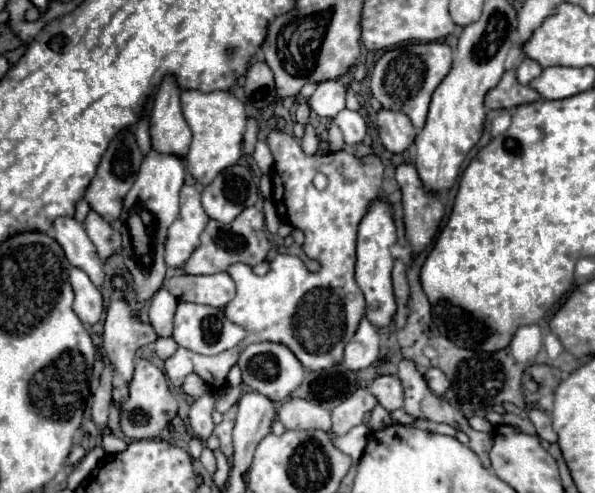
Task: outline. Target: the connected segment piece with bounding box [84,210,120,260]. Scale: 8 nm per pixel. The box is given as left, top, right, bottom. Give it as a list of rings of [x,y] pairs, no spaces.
[[[94,210],[88,212],[84,228],[90,236],[90,240],[96,244],[98,254],[102,260],[106,260],[110,254],[114,254],[120,248],[120,232],[116,232],[108,220],[104,220]]]

